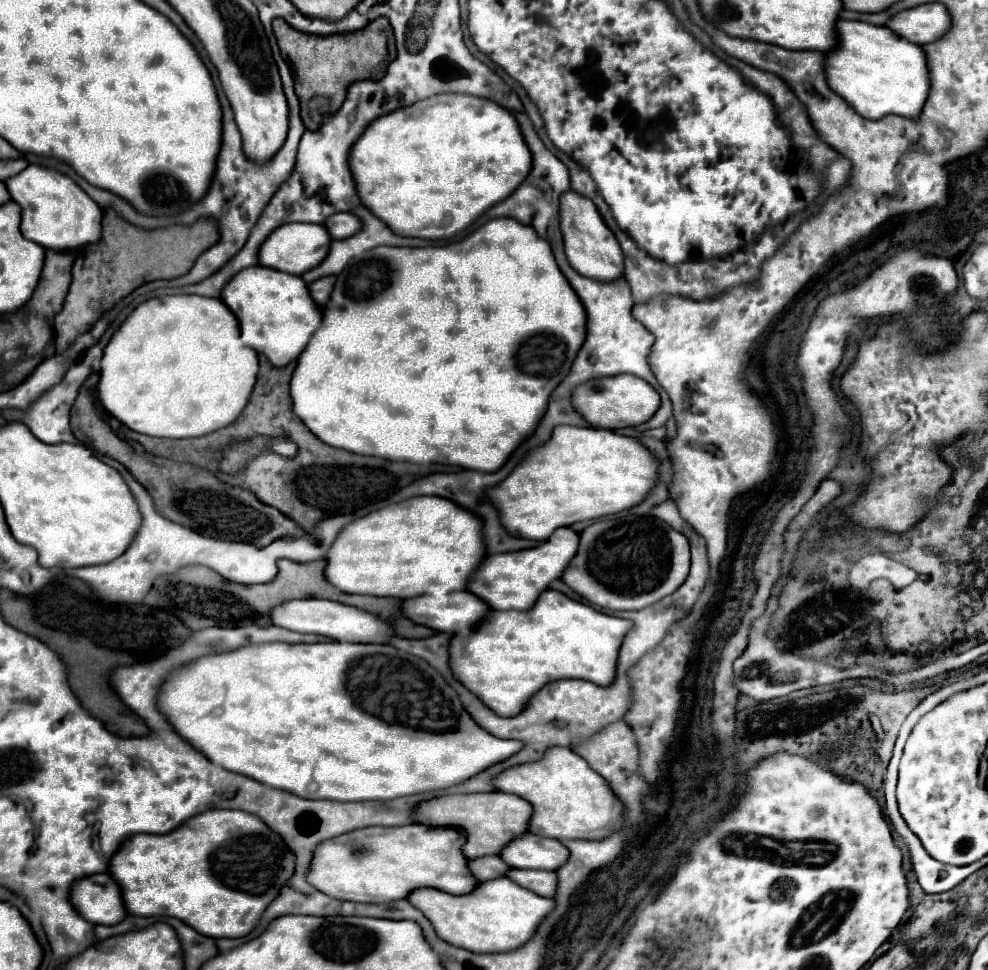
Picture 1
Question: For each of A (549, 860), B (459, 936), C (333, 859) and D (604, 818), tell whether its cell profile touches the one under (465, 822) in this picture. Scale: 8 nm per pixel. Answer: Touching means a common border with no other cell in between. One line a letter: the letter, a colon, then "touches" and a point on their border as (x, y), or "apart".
A: touches (511, 840)
B: apart
C: touches (449, 827)
D: touches (523, 799)

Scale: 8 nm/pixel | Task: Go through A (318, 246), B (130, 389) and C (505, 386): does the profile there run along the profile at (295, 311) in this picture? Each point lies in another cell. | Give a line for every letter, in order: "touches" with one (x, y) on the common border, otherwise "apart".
A: touches (279, 270)
B: touches (239, 326)
C: touches (311, 334)

